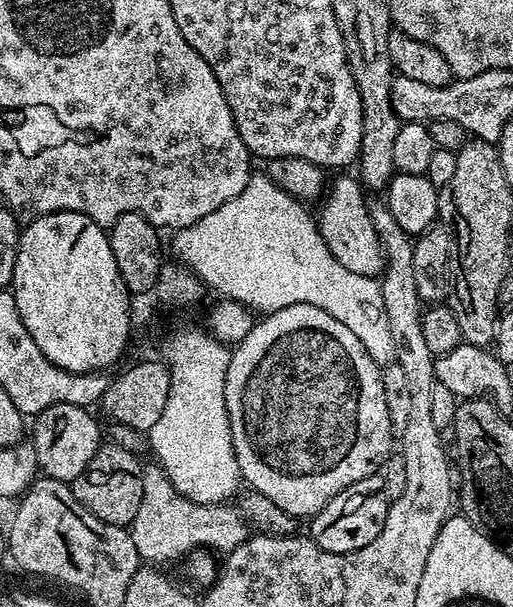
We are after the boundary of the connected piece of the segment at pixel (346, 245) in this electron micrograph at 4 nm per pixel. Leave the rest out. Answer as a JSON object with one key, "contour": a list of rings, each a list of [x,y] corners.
{"contour":[[[357,177],[338,178],[329,183],[324,197],[321,199],[322,211],[317,211],[316,221],[322,232],[322,238],[328,244],[328,252],[348,268],[348,272],[356,272],[356,276],[378,278],[386,266],[386,255],[382,253],[380,236],[372,224],[370,207],[364,187]]]}

